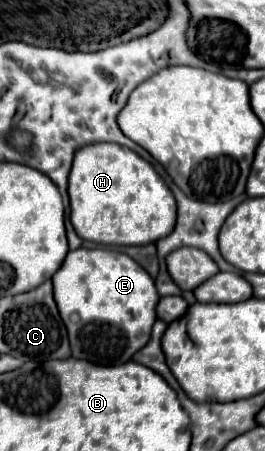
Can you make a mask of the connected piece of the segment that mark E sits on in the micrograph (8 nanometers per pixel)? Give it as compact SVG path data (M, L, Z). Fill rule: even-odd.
M78 248L74 252L68 252L62 268L56 272L56 276L52 276L52 282L54 282L54 300L58 304L62 322L68 332L72 358L90 360L92 364L100 366L118 366L130 362L132 356L148 344L152 324L156 322L156 304L160 296L148 272L140 264L136 264L130 256L102 248L94 250Z

